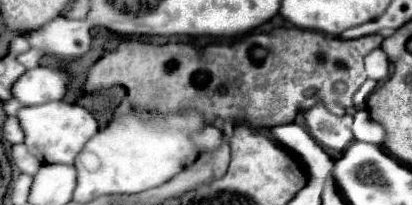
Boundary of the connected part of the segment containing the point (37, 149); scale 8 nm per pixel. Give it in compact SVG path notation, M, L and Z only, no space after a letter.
M63 100L21 108L17 112L17 120L25 134L23 144L43 164L73 164L75 156L83 150L83 146L99 130L97 120L91 116L89 110L85 110L83 106L77 106L77 104L67 104Z

